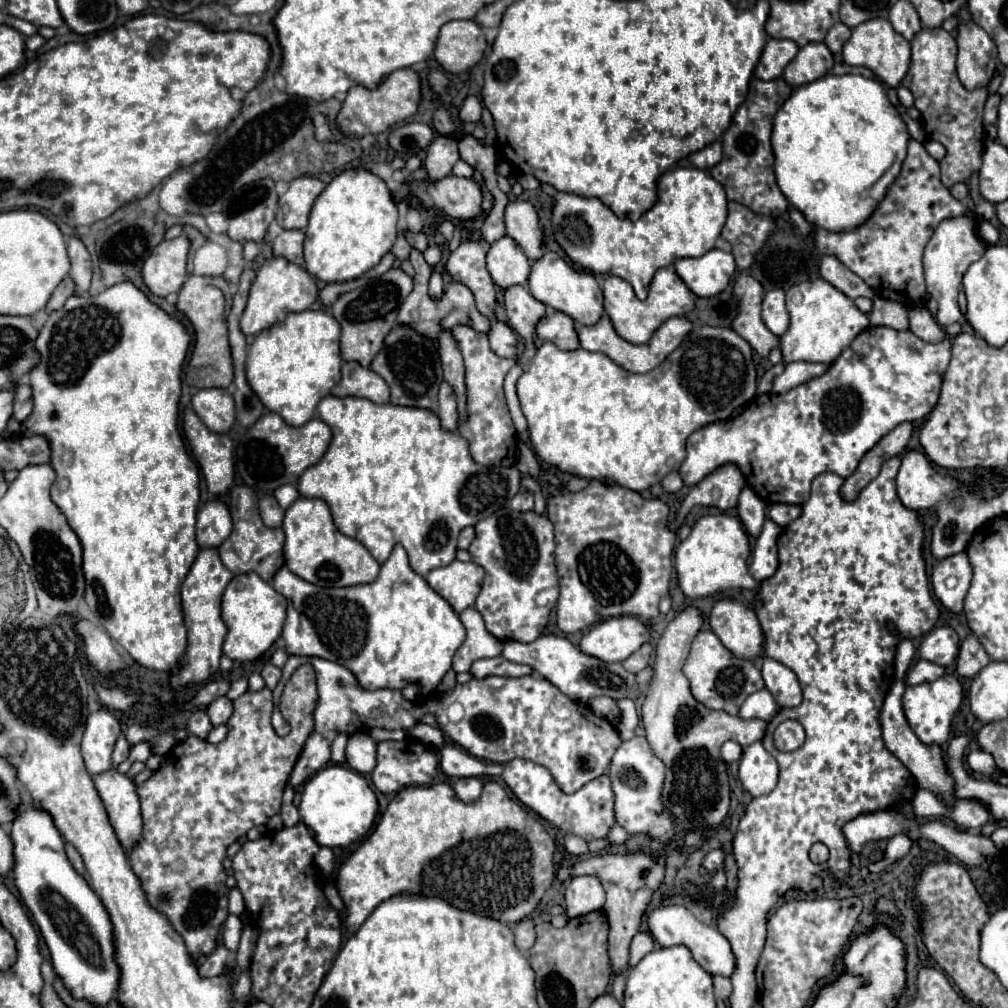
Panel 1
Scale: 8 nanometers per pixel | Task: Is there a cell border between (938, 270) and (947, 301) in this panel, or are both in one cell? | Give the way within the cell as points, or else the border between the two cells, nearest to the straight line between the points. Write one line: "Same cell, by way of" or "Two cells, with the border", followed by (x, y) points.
Same cell, by way of (944, 285)

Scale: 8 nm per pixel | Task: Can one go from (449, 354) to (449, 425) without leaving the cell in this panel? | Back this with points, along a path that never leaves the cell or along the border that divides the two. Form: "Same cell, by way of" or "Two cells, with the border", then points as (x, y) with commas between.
Two cells, with the border (443, 380), (446, 380), (446, 383), (449, 383), (451, 385), (451, 388), (454, 390), (455, 400), (457, 401), (457, 412), (459, 422)

